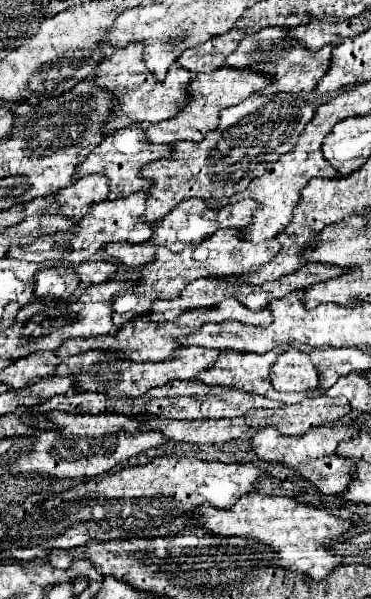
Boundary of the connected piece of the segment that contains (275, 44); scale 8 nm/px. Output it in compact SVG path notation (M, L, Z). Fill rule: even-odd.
M267 26L267 28L261 28L261 32L255 32L253 36L245 36L245 40L241 40L237 50L225 58L223 68L225 66L227 68L257 68L257 72L269 72L269 76L273 76L273 84L269 84L269 88L265 88L265 92L259 92L259 94L293 92L305 98L307 102L311 102L311 106L319 106L337 96L337 94L327 94L323 98L317 98L313 92L315 84L321 80L321 76L325 76L329 68L331 50L333 46L327 44L325 48L321 48L321 52L307 52L307 48L301 48L301 44L293 44L293 40L289 40L289 28Z

